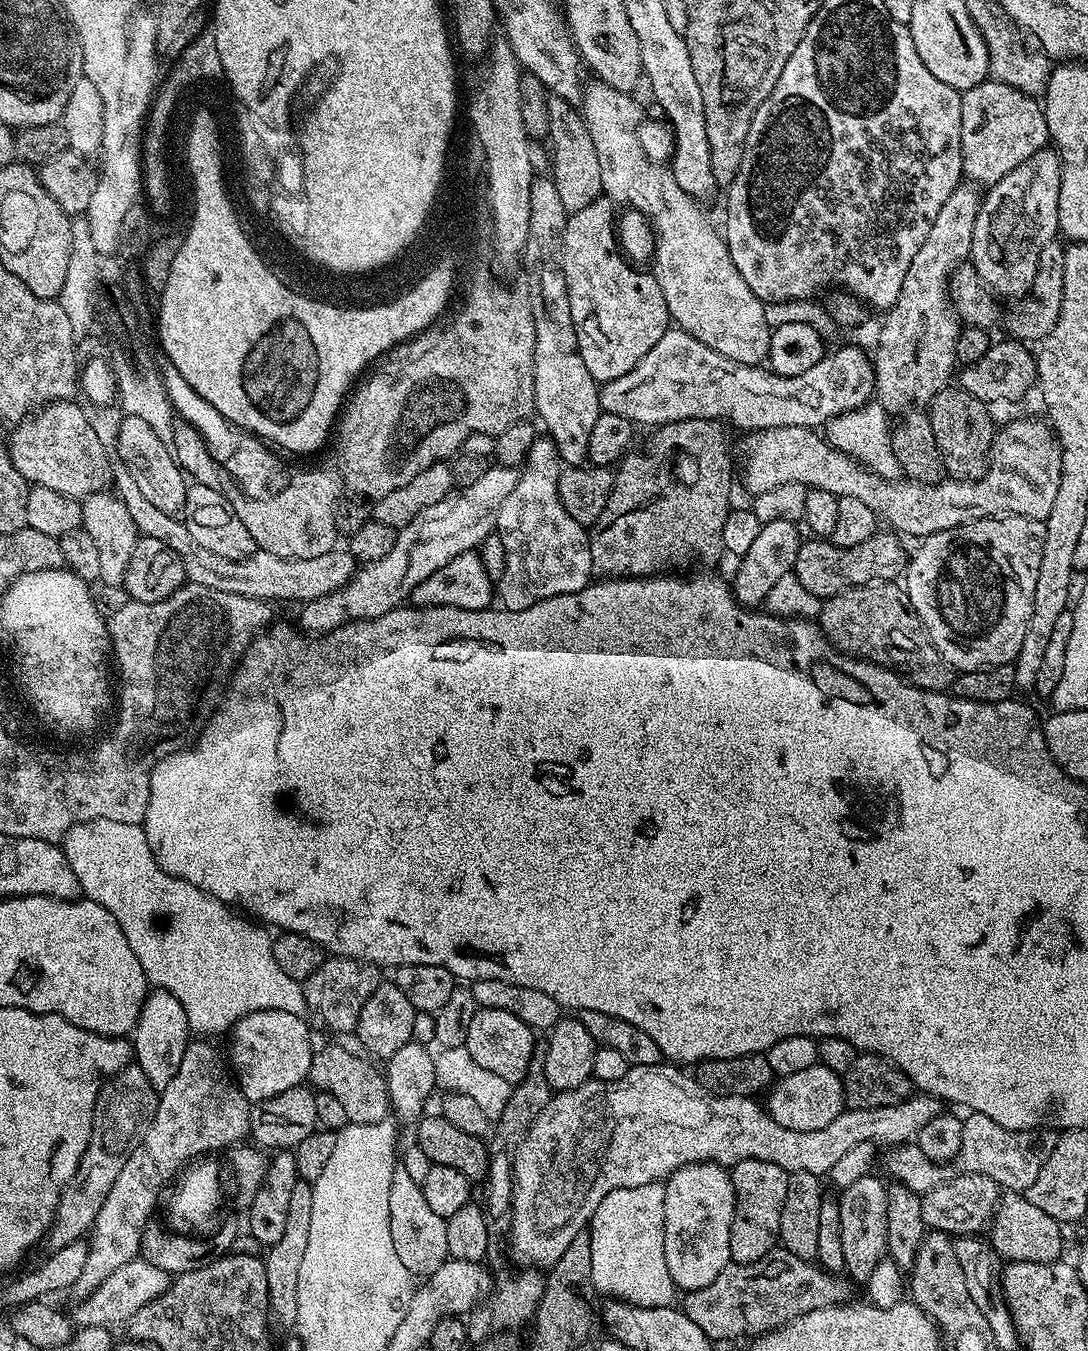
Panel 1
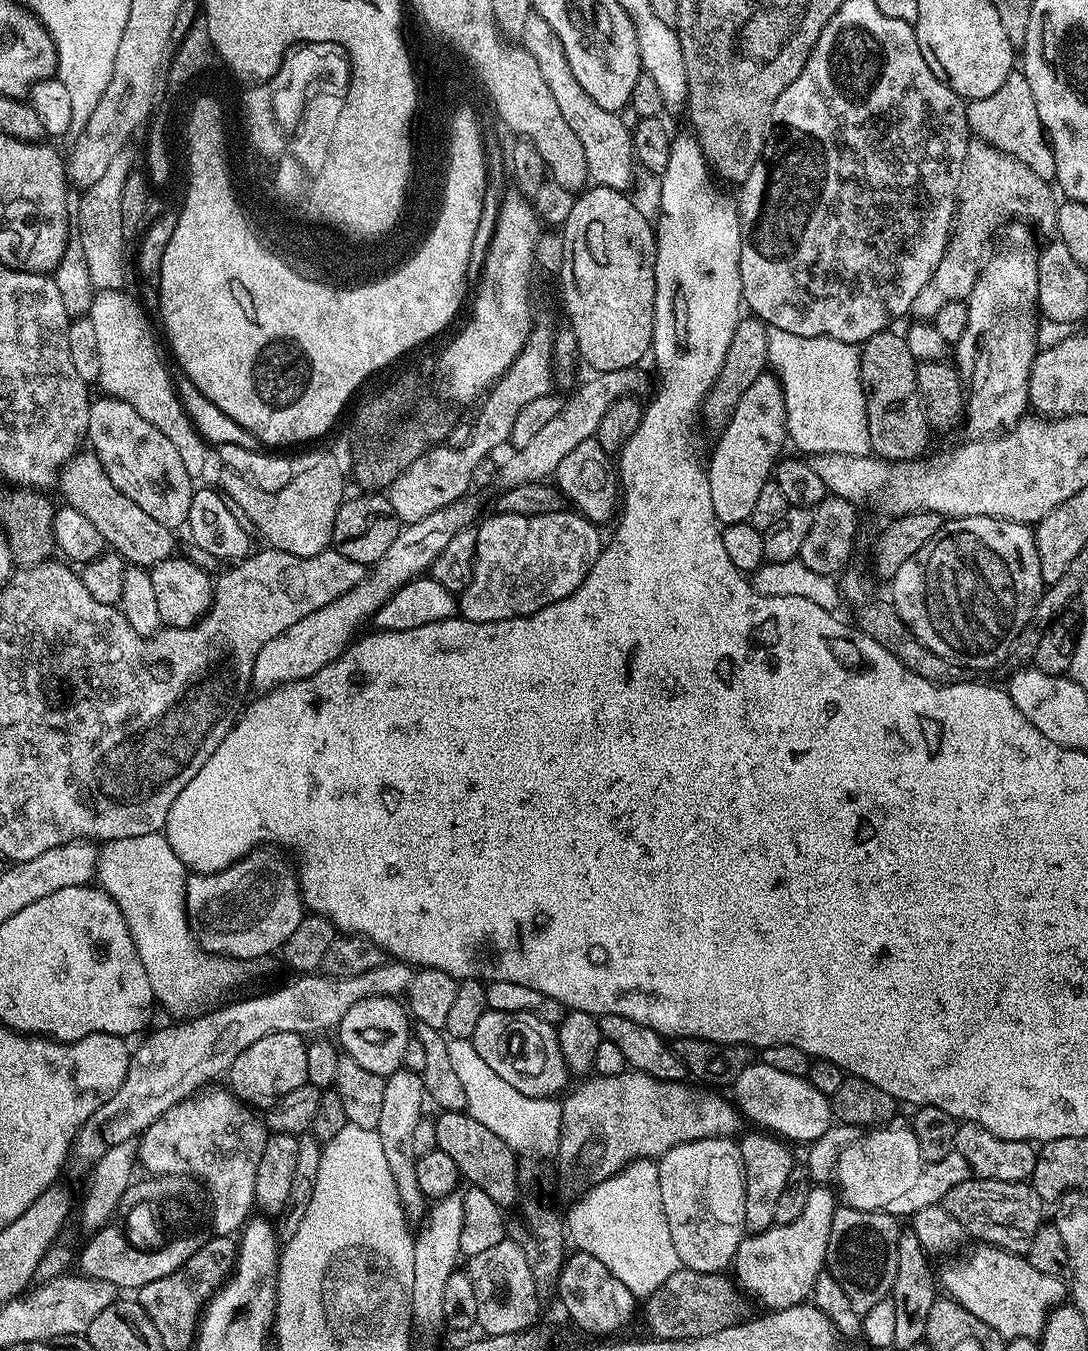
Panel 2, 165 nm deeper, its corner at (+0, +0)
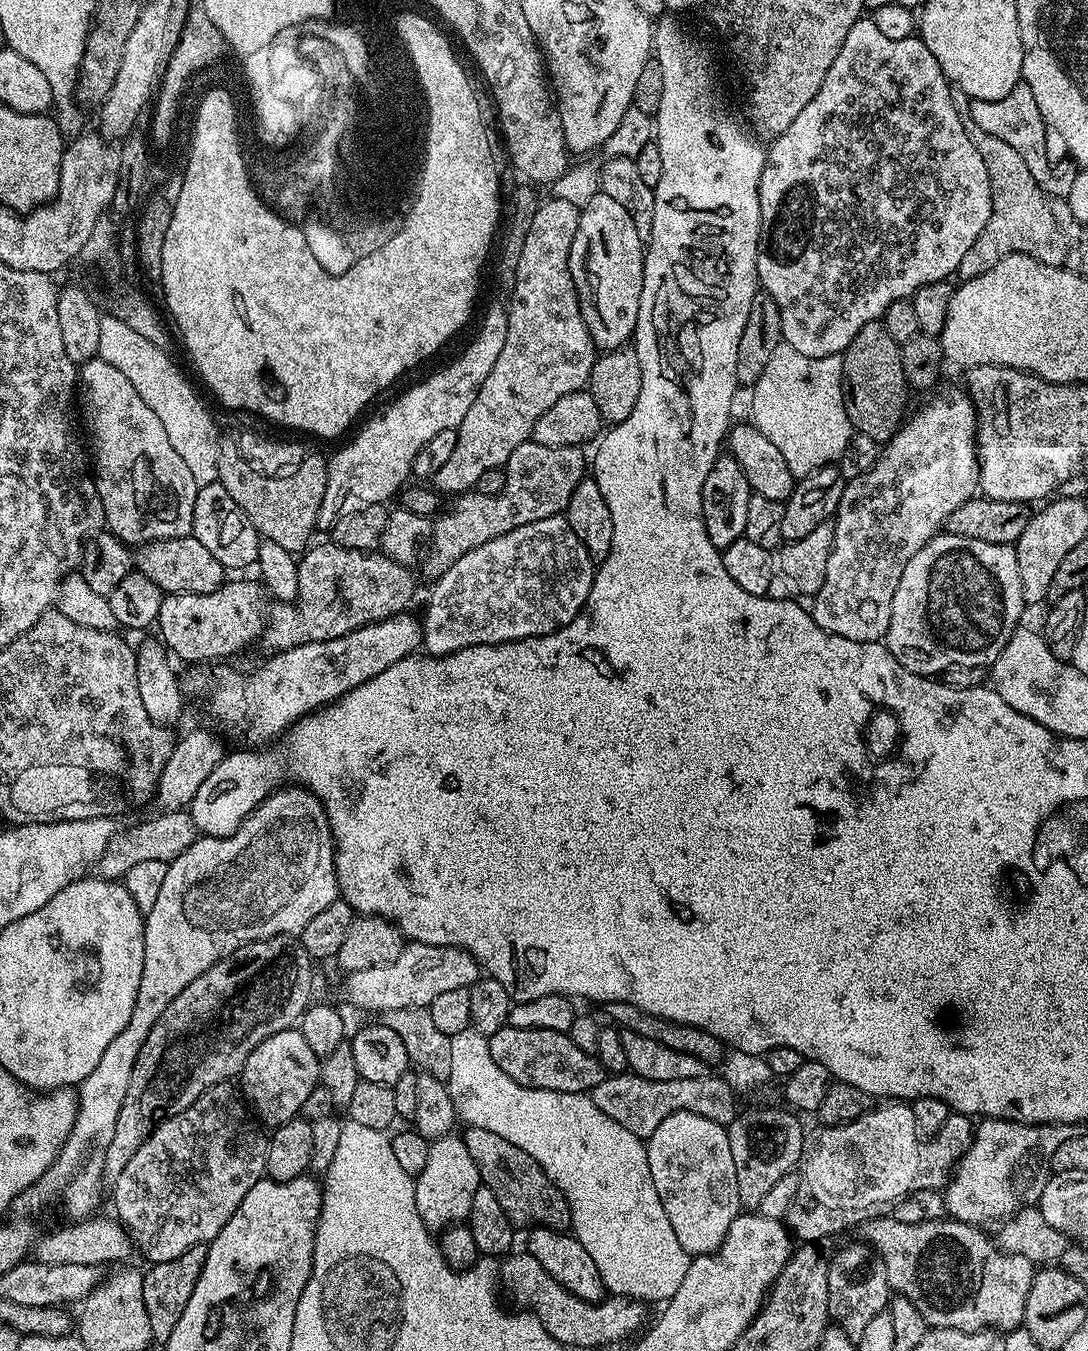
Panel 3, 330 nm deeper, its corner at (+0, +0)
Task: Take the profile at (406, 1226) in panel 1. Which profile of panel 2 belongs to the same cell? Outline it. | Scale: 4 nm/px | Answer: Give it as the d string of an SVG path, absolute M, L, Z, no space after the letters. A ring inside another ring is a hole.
M401 1068L385 1079L381 1121L377 1132L386 1162L389 1163L390 1174L393 1175L394 1184L398 1188L399 1200L403 1204L405 1216L414 1222L421 1221L426 1211L426 1197L418 1186L417 1156L414 1154L414 1146L411 1145L415 1127L424 1116L423 1104L426 1104L426 1093L423 1077L419 1073Z

